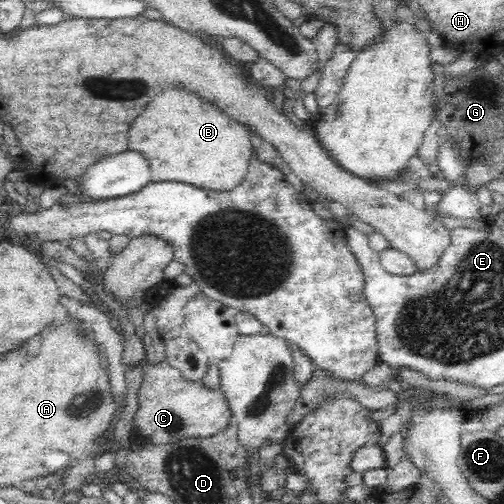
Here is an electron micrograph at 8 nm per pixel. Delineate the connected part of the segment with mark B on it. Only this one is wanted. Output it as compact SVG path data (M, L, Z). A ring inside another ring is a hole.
M170 86L160 90L160 94L146 104L146 108L132 122L127 140L128 151L138 152L148 162L151 181L179 181L200 189L228 191L240 185L246 177L248 162L254 154L251 136L248 128L209 100L200 98L193 90Z

